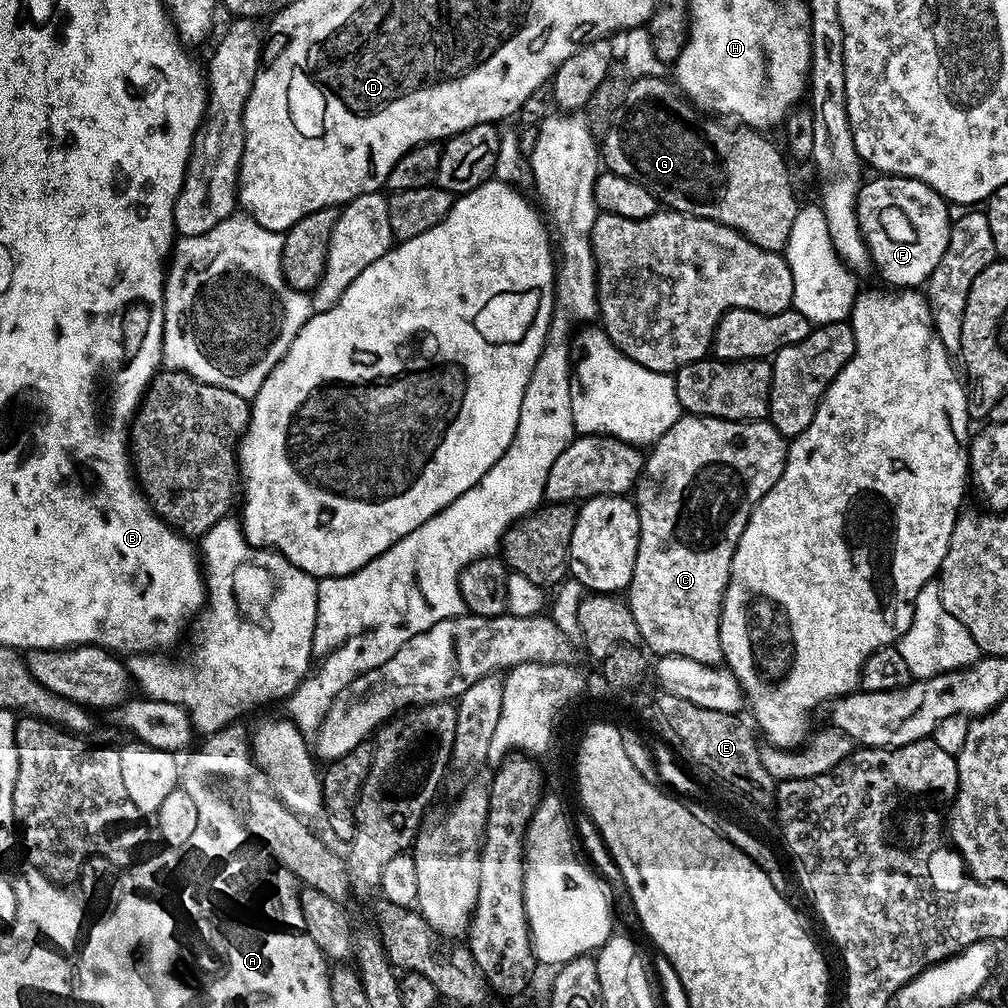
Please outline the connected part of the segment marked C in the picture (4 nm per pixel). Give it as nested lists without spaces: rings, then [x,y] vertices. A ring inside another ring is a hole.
[[[681,415],[679,420],[662,434],[647,453],[644,469],[640,471],[640,479],[634,489],[634,503],[640,537],[638,538],[638,554],[634,558],[634,574],[626,589],[626,599],[634,614],[634,622],[638,622],[640,639],[649,653],[661,656],[681,656],[694,658],[694,662],[719,665],[723,661],[722,642],[720,641],[720,611],[724,601],[724,591],[730,578],[730,566],[734,558],[734,550],[738,546],[738,538],[742,538],[742,530],[746,530],[746,522],[754,510],[754,506],[778,482],[788,457],[789,441],[767,419],[762,420],[719,420],[713,416]]]

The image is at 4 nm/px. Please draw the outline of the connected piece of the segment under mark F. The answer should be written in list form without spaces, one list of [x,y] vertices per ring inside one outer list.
[[[880,174],[877,180],[861,183],[860,193],[856,199],[858,226],[864,235],[868,252],[872,256],[875,271],[885,280],[885,285],[896,290],[916,290],[928,279],[930,274],[942,262],[950,238],[952,220],[948,216],[949,201],[938,195],[930,186],[921,180],[911,180],[908,176],[890,176]]]

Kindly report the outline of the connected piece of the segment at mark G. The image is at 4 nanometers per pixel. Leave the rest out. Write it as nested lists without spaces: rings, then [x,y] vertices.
[[[641,76],[633,79],[628,85],[628,93],[624,99],[624,105],[620,107],[620,113],[616,115],[616,122],[608,133],[602,137],[602,160],[606,165],[607,171],[614,174],[622,174],[622,178],[630,178],[634,182],[638,182],[642,186],[646,186],[646,190],[650,190],[656,195],[657,201],[665,209],[680,212],[683,216],[697,216],[698,218],[706,218],[718,222],[722,226],[730,226],[734,230],[738,230],[738,234],[742,234],[750,242],[754,242],[754,246],[758,246],[762,250],[770,250],[771,252],[783,253],[788,246],[788,240],[792,237],[794,230],[794,218],[798,211],[798,203],[796,204],[796,192],[792,189],[792,180],[788,177],[788,164],[785,153],[780,152],[767,140],[767,135],[761,134],[755,128],[747,126],[735,126],[731,128],[731,123],[721,123],[719,119],[713,118],[711,115],[705,114],[701,109],[697,108],[691,100],[685,98],[671,83],[667,84],[664,76]]]

